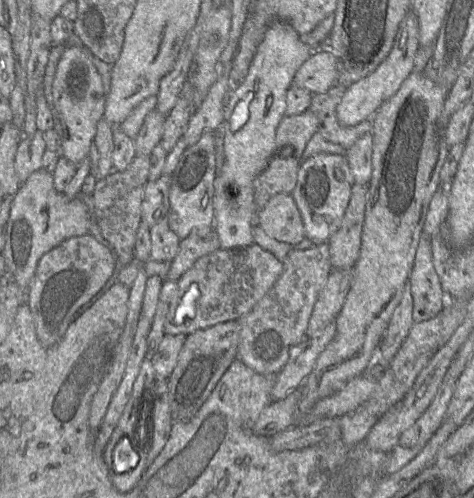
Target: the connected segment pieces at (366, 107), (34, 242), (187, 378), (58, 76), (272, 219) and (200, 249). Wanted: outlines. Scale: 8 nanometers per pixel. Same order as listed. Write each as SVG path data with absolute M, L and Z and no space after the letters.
M410 9L399 25L392 49L386 59L372 73L341 92L336 107L338 122L342 126L355 126L371 118L379 107L395 94L403 80L414 71L419 47L418 19Z
M42 168L19 186L5 225L4 259L16 282L28 290L40 258L64 240L88 233L89 212L78 197L69 198L55 189L53 173Z
M237 320L220 322L186 336L177 364L168 378L173 421L187 421L197 413L232 361L237 358L239 338L240 325Z
M83 45L67 47L58 62L52 83L54 103L63 118L62 156L76 165L88 156L97 123L105 110L103 82L92 57Z
M279 193L258 211L257 225L265 233L289 244L298 244L305 237L304 224L292 193Z
M214 229L207 237L188 234L180 241L178 252L171 260L170 268L163 279L178 280L197 259L219 248L221 245Z

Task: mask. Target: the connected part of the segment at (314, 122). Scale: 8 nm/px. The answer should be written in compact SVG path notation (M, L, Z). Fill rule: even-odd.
M310 110L284 116L276 130L275 154L300 159L309 140L318 130L318 119Z

